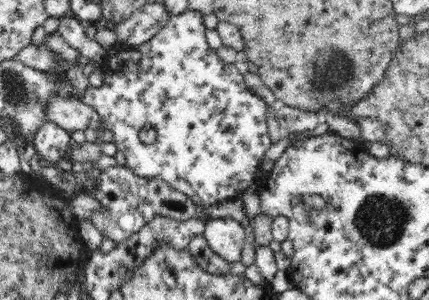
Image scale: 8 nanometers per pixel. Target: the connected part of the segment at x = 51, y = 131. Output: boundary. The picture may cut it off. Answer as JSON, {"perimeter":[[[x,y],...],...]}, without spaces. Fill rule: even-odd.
{"perimeter":[[[46,122],[35,133],[34,149],[40,161],[50,161],[49,165],[67,162],[70,148],[73,147],[71,135],[54,122]]]}

